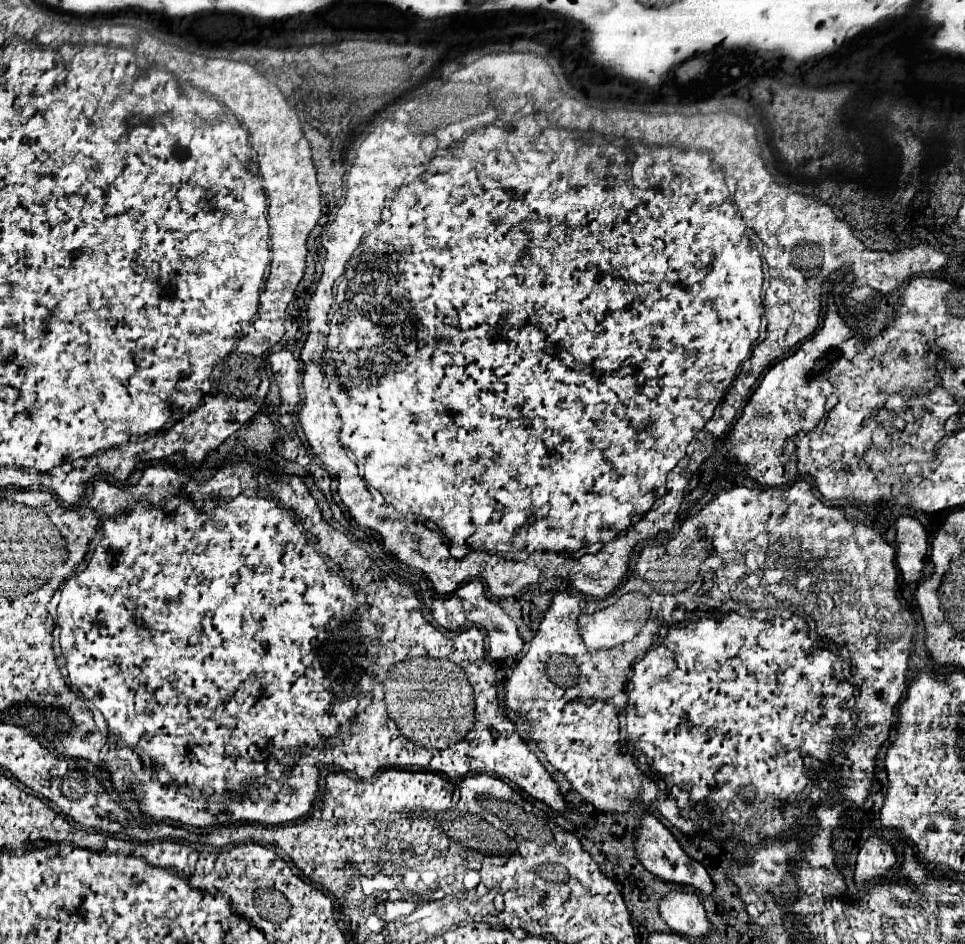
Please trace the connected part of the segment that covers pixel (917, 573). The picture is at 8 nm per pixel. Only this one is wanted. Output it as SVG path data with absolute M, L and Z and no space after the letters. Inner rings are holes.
M901 516L897 520L897 566L905 584L925 576L925 556L927 534L923 526L911 516Z

